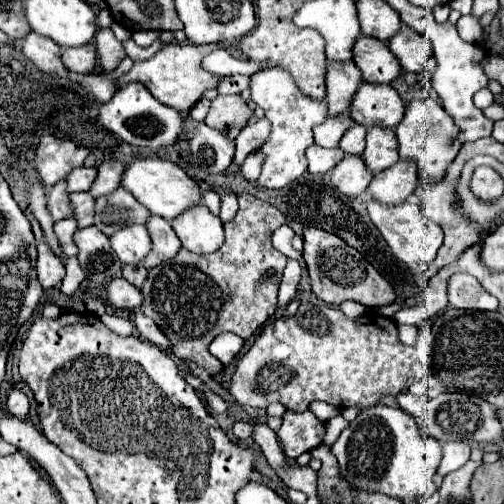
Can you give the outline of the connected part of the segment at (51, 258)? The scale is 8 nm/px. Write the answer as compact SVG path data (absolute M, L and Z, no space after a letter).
M38 243L38 281L44 289L60 285L64 279L64 263L52 253L46 243Z

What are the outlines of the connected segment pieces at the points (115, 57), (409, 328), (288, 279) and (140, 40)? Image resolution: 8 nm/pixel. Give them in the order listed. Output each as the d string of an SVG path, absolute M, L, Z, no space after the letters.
M100 29L96 33L96 49L104 71L114 71L120 65L120 61L126 57L124 45L114 37L110 29Z
M398 325L398 335L400 341L405 345L414 345L418 337L418 327L416 325Z
M288 259L288 265L284 269L284 279L280 285L280 299L278 299L280 307L288 305L296 297L298 283L300 283L300 265L296 259Z
M138 31L138 33L134 33L132 39L136 41L136 45L140 45L140 47L148 47L148 45L154 43L158 37L160 37L158 31Z

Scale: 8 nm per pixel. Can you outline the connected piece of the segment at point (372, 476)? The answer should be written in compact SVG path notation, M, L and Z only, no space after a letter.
M372 405L364 409L332 445L332 453L340 465L340 477L356 491L382 493L402 503L428 499L436 491L434 475L442 453L438 441L424 437L419 428L398 407Z

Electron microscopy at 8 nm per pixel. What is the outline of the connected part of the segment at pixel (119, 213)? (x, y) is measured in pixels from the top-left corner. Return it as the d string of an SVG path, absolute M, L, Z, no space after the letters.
M118 187L114 193L96 199L94 225L108 237L116 233L122 225L128 225L128 223L144 225L148 217L150 217L150 211L142 203L136 205L134 195L126 189Z

